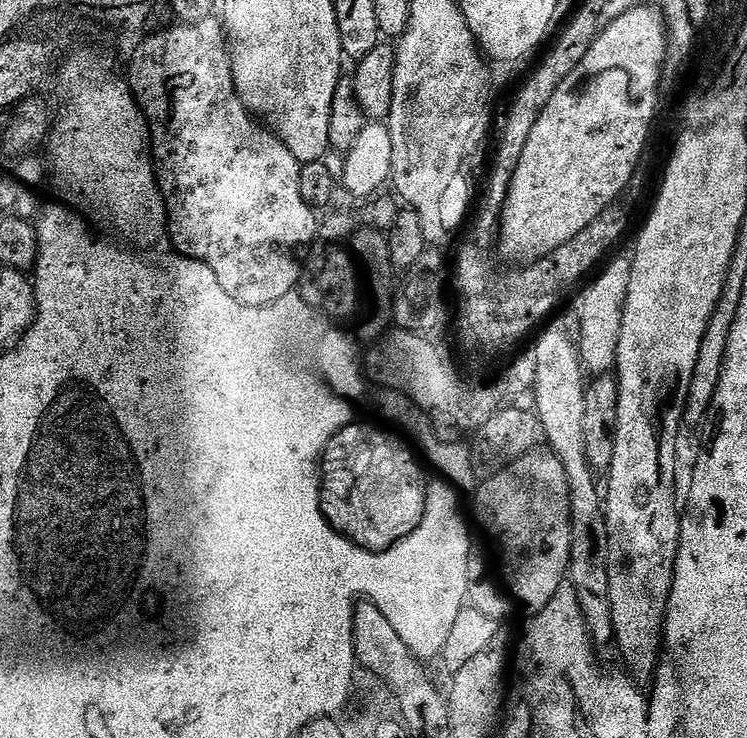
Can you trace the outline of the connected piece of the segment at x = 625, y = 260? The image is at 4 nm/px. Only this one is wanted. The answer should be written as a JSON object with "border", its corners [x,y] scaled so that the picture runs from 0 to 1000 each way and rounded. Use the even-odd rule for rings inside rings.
{"border":[[[841,333],[841,337],[821,352],[809,371],[794,386],[787,386],[768,409],[768,423],[776,434],[776,485],[782,489],[783,500],[794,508],[815,505],[823,497],[826,466],[830,462],[833,431],[850,348],[850,337]]]}

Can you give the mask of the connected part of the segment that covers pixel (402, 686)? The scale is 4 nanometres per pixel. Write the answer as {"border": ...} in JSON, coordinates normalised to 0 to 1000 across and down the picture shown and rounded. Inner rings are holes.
{"border":[[[487,820],[482,824],[478,836],[478,860],[482,864],[481,881],[487,898],[523,923],[525,932],[529,934],[527,942],[530,942],[542,972],[562,970],[566,967],[568,959],[592,958],[593,961],[597,954],[596,939],[589,939],[578,928],[577,919],[568,912],[568,905],[562,901],[566,898],[544,875],[544,870],[538,870],[526,836],[518,835],[514,829],[507,831],[505,825],[505,822],[495,824],[493,820]]]}

